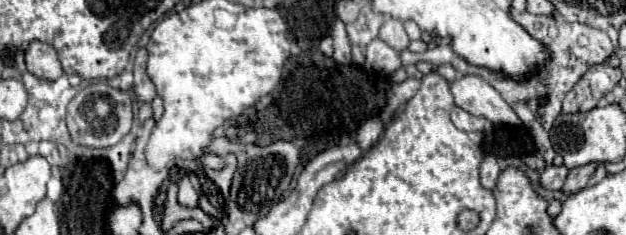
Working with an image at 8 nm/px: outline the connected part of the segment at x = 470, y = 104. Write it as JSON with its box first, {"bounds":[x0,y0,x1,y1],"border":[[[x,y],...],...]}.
{"bounds":[451,73,521,125],"border":[[[461,73],[455,83],[451,83],[451,93],[455,97],[455,105],[471,115],[485,117],[491,123],[521,125],[509,103],[503,101],[503,97],[493,89],[493,85],[489,85],[477,75]]]}

